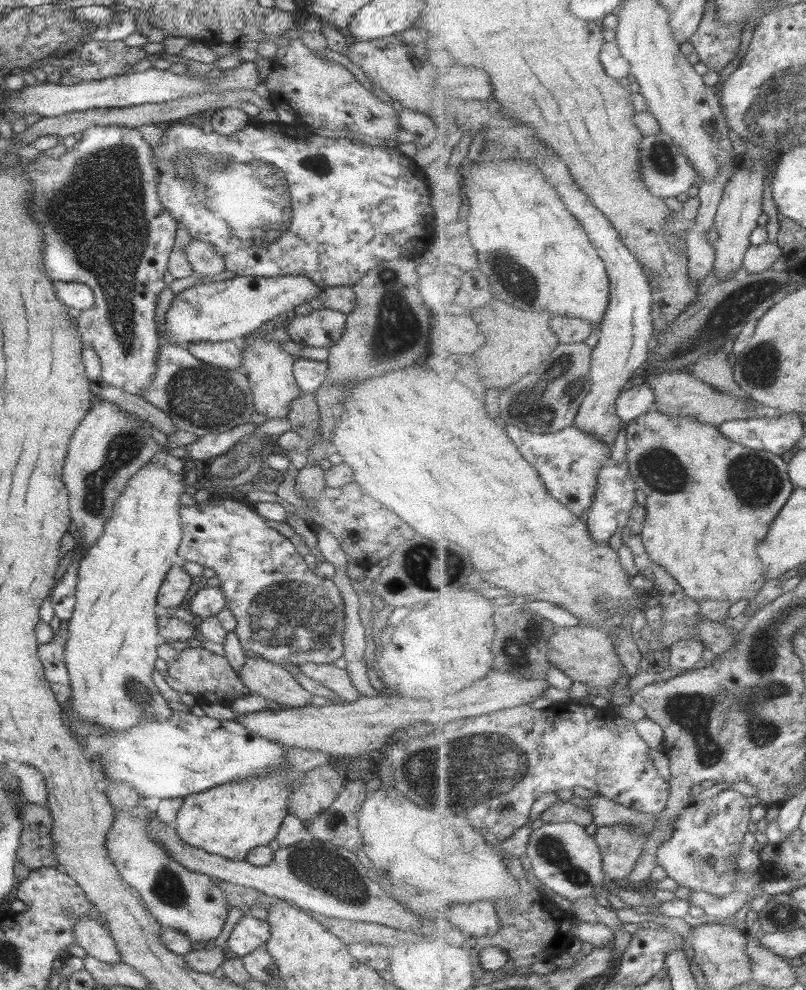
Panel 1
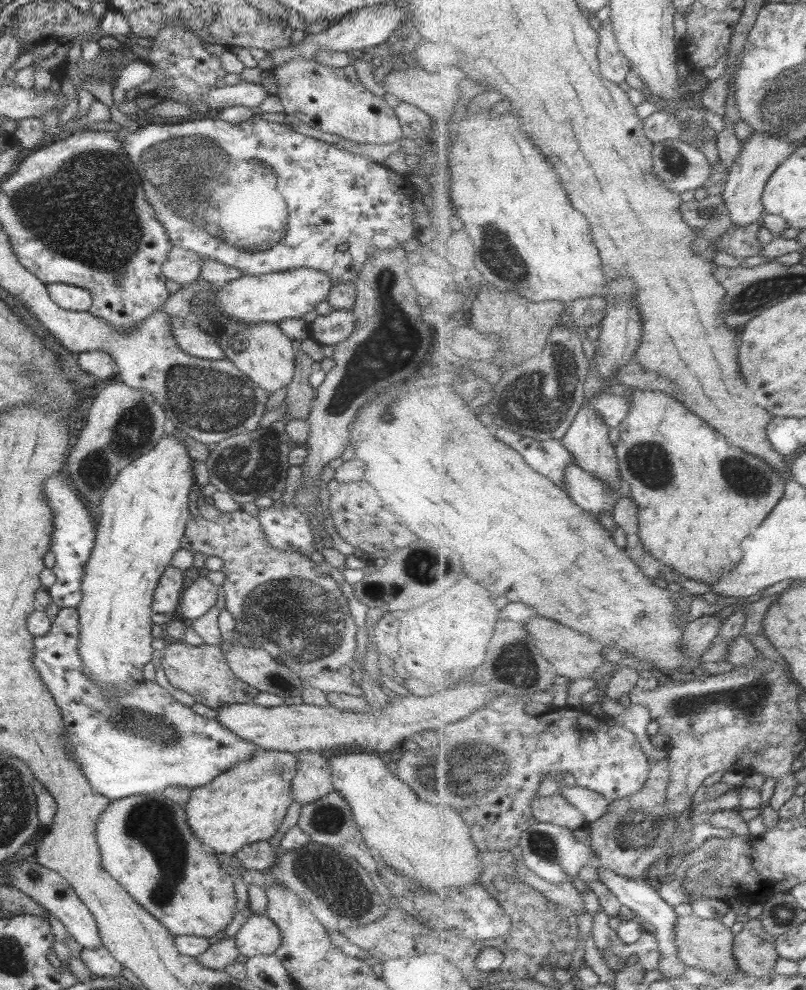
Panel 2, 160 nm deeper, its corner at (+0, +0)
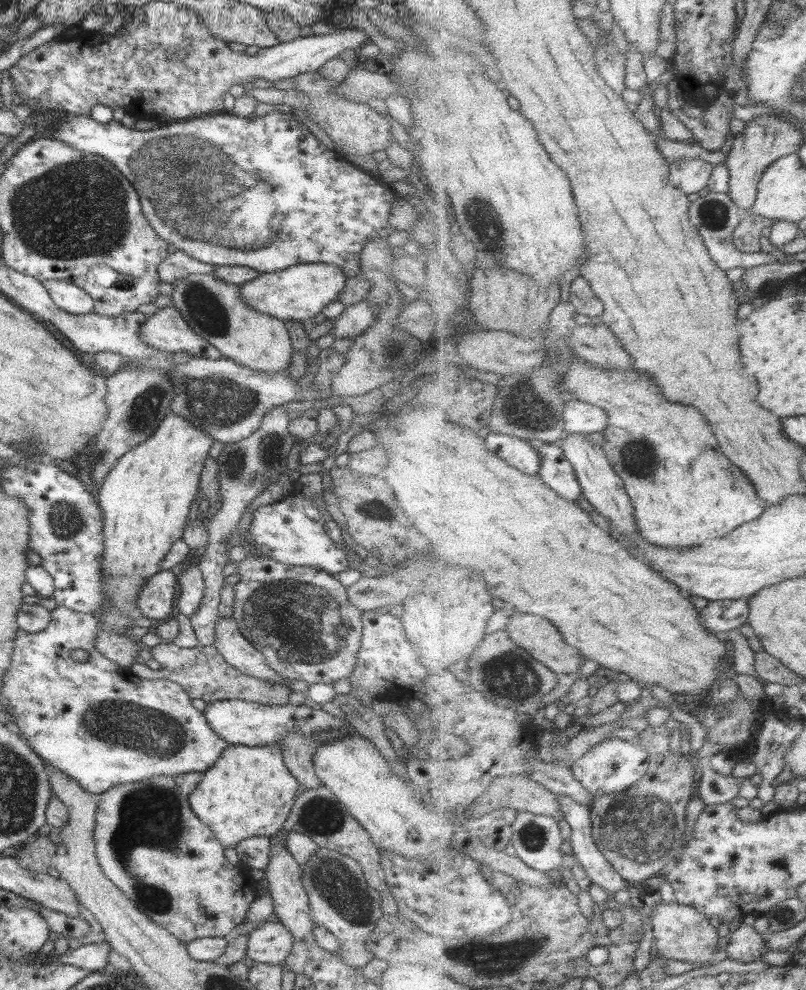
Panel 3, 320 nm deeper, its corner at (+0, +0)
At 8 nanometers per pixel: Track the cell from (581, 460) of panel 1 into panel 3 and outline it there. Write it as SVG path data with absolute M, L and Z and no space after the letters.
M498 432L485 433L485 439L487 448L507 464L529 475L539 474L542 456L527 439Z

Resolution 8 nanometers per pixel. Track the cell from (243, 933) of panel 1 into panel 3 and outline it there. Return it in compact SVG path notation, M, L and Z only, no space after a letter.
M263 922L247 934L246 955L254 963L280 965L289 957L292 934L279 922Z

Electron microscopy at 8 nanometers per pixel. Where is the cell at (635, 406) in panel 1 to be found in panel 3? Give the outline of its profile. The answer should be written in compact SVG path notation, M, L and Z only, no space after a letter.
M573 399L563 412L563 421L570 434L591 434L602 432L609 426L609 415L605 409Z

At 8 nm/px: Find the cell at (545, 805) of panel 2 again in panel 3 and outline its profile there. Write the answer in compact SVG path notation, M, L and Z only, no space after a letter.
M523 775L520 777L498 776L485 792L481 792L475 798L475 802L468 808L467 814L473 817L481 817L503 807L516 808L517 811L531 812L531 814L537 814L537 816L551 816L557 822L567 820L558 801L558 795L542 784L535 782L532 778Z

